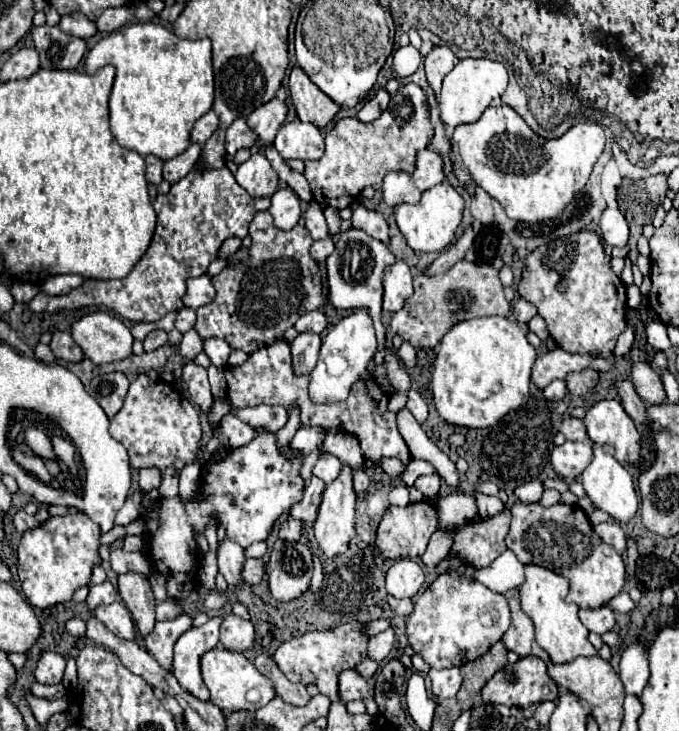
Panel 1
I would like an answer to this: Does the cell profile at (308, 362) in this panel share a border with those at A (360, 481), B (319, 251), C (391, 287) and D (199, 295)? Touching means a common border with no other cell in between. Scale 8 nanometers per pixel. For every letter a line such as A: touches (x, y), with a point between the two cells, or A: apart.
A: apart
B: apart
C: apart
D: apart

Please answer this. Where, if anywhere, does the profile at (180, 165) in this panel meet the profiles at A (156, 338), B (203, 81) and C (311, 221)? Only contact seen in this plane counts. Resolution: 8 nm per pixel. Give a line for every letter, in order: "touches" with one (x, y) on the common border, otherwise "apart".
A: apart
B: touches (178, 154)
C: apart

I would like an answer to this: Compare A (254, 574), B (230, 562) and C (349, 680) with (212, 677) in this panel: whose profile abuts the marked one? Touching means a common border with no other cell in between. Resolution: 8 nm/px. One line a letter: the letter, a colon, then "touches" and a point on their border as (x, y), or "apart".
A: apart
B: apart
C: apart

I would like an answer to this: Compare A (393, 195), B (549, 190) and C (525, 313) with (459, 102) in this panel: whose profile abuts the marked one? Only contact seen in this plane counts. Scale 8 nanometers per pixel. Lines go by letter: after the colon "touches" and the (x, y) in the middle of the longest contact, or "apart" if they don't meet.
A: apart
B: touches (470, 122)
C: apart

